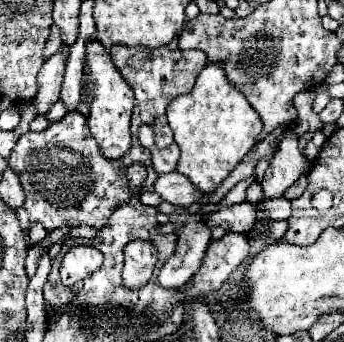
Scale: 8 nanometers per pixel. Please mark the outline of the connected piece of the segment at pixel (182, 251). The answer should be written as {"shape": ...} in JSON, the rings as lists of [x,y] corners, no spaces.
{"shape":[[[193,214],[179,230],[179,240],[173,256],[167,258],[167,262],[159,270],[159,284],[171,290],[183,288],[189,278],[201,268],[209,240],[211,230],[205,224],[205,218]]]}

